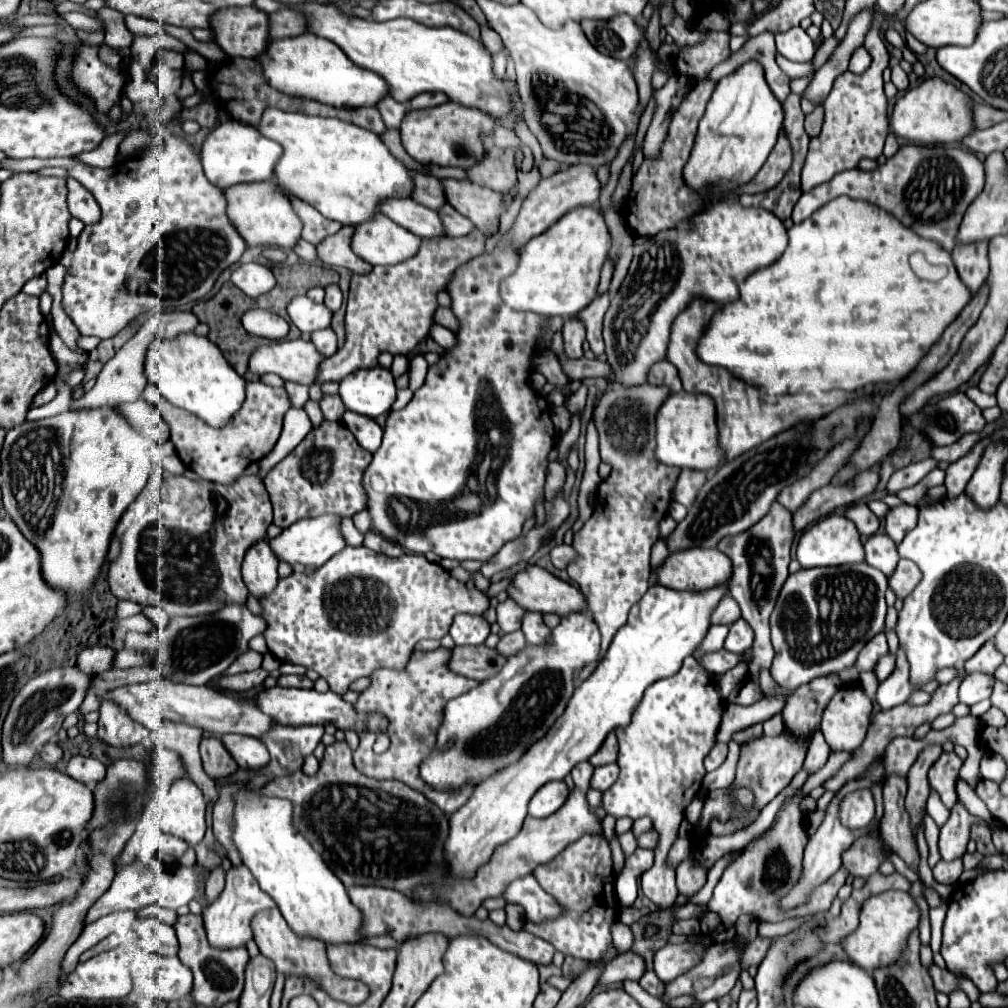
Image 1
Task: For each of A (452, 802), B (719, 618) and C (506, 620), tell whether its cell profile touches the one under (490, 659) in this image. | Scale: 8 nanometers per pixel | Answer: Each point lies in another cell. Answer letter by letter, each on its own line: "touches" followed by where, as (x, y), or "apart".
A: touches (456, 672)
B: apart
C: apart

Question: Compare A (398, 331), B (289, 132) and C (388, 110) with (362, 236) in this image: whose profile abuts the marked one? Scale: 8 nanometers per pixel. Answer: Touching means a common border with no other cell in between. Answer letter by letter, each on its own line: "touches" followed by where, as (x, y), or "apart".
A: touches (403, 261)
B: touches (368, 220)
C: apart

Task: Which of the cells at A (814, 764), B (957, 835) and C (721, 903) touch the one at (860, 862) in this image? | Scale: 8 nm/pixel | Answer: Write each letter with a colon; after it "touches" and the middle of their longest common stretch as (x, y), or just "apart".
A: apart
B: apart
C: touches (847, 870)

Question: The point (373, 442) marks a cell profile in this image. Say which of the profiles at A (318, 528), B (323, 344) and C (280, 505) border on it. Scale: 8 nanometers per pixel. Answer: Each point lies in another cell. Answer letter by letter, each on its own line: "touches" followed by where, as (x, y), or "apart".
A: apart
B: apart
C: touches (355, 438)

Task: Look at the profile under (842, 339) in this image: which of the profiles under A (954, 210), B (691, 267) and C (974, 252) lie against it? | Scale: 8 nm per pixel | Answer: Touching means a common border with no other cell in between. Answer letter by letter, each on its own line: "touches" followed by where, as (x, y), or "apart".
A: touches (868, 203)
B: touches (747, 276)
C: touches (962, 281)

